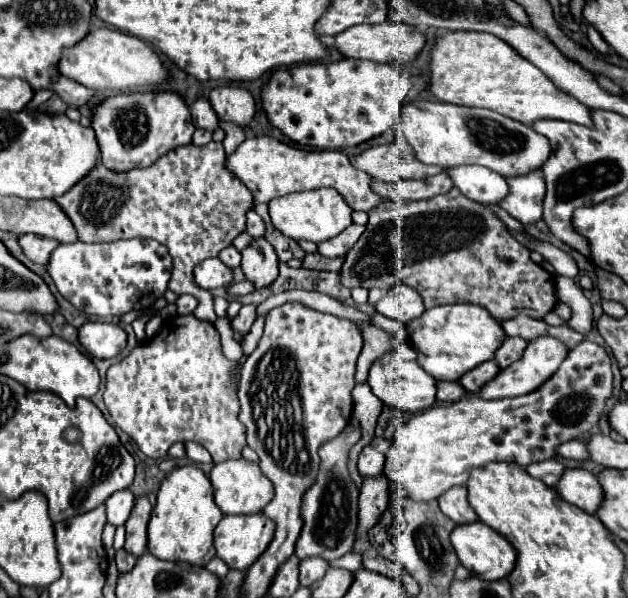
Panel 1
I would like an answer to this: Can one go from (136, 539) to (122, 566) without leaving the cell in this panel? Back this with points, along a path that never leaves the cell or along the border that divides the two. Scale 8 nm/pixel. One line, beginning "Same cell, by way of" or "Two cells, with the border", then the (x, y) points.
Two cells, with the border (124, 548), (125, 551), (128, 551), (129, 553), (131, 553), (131, 555), (135, 555), (135, 557), (139, 558)

